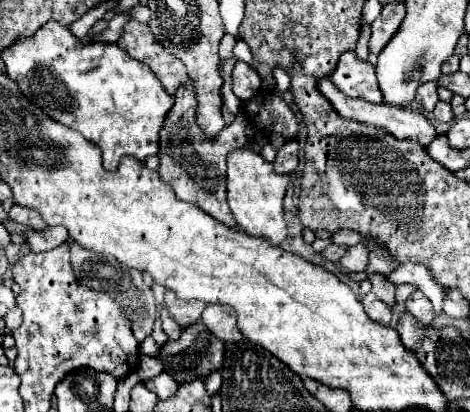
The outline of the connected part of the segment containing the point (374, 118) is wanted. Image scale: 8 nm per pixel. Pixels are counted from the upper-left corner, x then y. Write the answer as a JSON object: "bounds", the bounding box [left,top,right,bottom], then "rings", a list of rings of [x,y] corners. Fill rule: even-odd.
{"bounds":[318,79,438,147],"rings":[[[320,79],[318,87],[324,93],[324,97],[332,103],[332,107],[338,111],[338,115],[344,117],[344,119],[354,119],[354,121],[360,121],[360,123],[382,127],[382,129],[390,131],[392,135],[396,135],[396,139],[414,139],[414,141],[418,141],[424,147],[428,147],[432,143],[432,139],[438,135],[436,129],[434,129],[434,125],[430,125],[430,121],[420,111],[416,111],[416,109],[394,107],[394,105],[384,105],[384,103],[376,105],[376,103],[370,103],[370,101],[364,101],[364,99],[350,99],[344,93],[340,93],[332,85],[330,79]]]}

